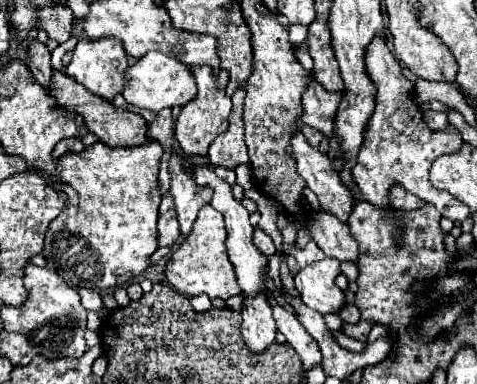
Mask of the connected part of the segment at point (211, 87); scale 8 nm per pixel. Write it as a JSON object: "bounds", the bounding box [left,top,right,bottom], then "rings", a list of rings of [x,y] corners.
{"bounds":[176,67,232,157],"rings":[[[192,67],[192,75],[196,79],[196,87],[198,87],[198,97],[194,99],[194,103],[188,103],[182,111],[180,117],[176,121],[176,139],[182,147],[182,151],[186,155],[198,155],[198,157],[208,157],[208,147],[210,143],[226,131],[228,127],[228,115],[232,109],[232,101],[226,97],[224,89],[228,83],[228,73],[224,69],[220,69],[218,75],[214,75],[210,71],[210,67]]]}

